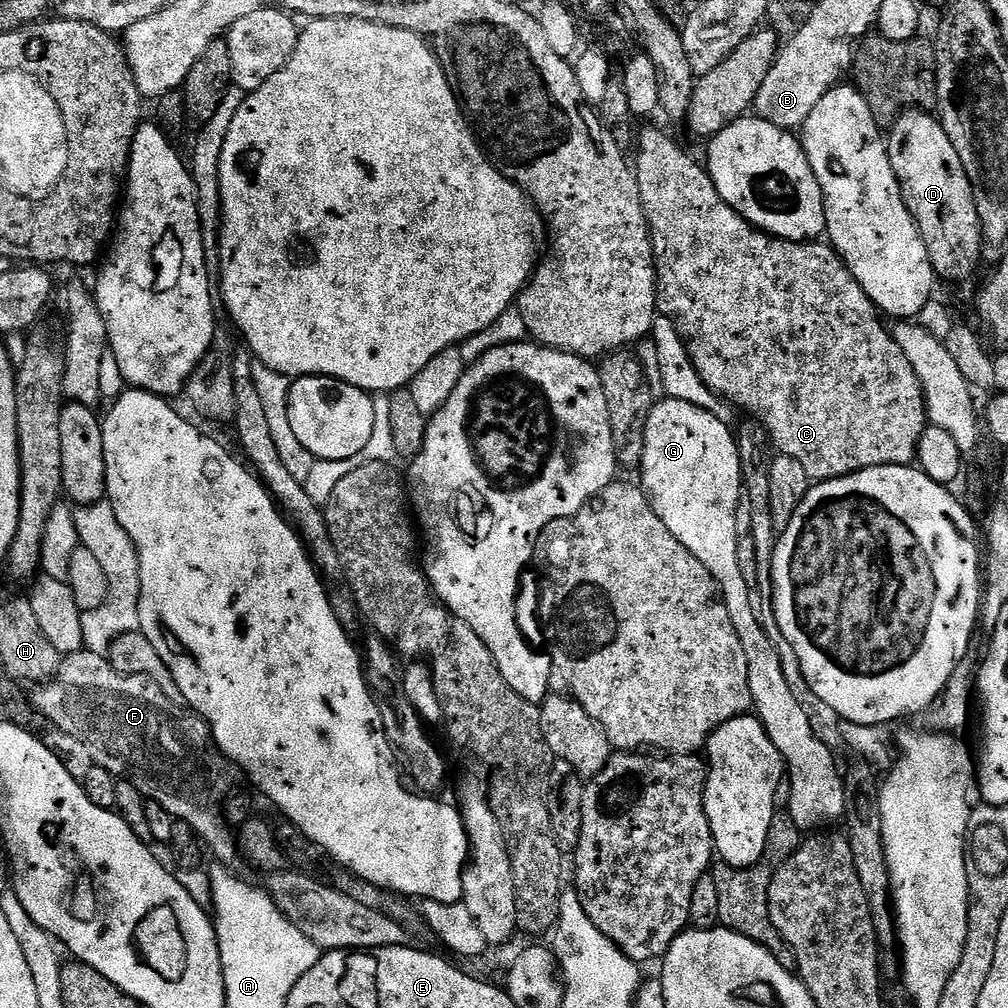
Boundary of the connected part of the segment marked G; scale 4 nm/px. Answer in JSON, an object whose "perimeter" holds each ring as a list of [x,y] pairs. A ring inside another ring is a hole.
{"perimeter":[[[664,398],[659,402],[653,403],[652,412],[648,415],[646,430],[644,431],[644,453],[642,454],[642,462],[638,469],[638,475],[641,476],[639,479],[642,481],[644,491],[648,493],[649,504],[652,505],[652,509],[658,514],[658,518],[662,518],[662,522],[666,522],[666,530],[670,530],[670,534],[674,534],[674,538],[678,538],[678,542],[682,542],[682,546],[686,546],[686,550],[690,550],[690,554],[694,554],[694,558],[698,558],[698,562],[702,562],[702,566],[706,566],[706,570],[710,570],[710,574],[714,578],[714,582],[723,599],[726,610],[730,614],[730,622],[734,622],[734,630],[738,634],[738,642],[742,642],[742,654],[746,654],[746,678],[750,682],[750,694],[752,695],[754,715],[757,720],[762,722],[762,726],[766,730],[770,742],[774,742],[774,746],[780,751],[780,759],[783,767],[786,769],[786,781],[789,784],[789,804],[786,809],[787,812],[792,815],[794,822],[801,830],[827,829],[824,828],[827,824],[832,824],[835,820],[837,823],[844,815],[844,791],[842,790],[842,782],[840,781],[840,769],[838,767],[837,757],[822,743],[818,738],[818,734],[814,734],[814,729],[810,727],[810,722],[806,719],[806,714],[802,710],[802,706],[798,706],[798,702],[794,699],[794,694],[786,682],[786,674],[782,674],[782,660],[778,658],[778,650],[774,646],[774,642],[770,642],[770,638],[766,638],[766,630],[762,630],[762,625],[760,625],[758,618],[754,615],[754,610],[752,609],[754,589],[746,585],[744,575],[741,575],[741,569],[738,567],[737,559],[735,558],[738,537],[736,527],[734,526],[734,514],[736,513],[736,507],[740,504],[742,499],[742,481],[740,479],[740,463],[738,462],[738,446],[736,445],[736,437],[733,429],[727,424],[718,422],[718,418],[714,418],[714,414],[706,414],[706,410],[702,410],[698,406],[690,406],[690,402],[678,402],[677,400]]]}

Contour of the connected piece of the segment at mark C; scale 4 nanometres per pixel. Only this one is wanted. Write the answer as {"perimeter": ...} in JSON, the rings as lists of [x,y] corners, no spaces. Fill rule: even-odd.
{"perimeter":[[[640,128],[635,137],[635,147],[634,171],[648,233],[652,236],[652,257],[656,259],[656,311],[659,315],[670,318],[674,330],[678,330],[688,349],[694,370],[698,370],[702,382],[710,386],[715,396],[727,400],[741,413],[748,412],[744,414],[757,420],[772,439],[773,449],[779,455],[795,458],[806,469],[809,481],[836,480],[840,476],[849,476],[887,464],[915,465],[920,439],[924,429],[929,427],[924,391],[918,382],[918,374],[914,374],[914,368],[910,366],[910,362],[906,362],[906,354],[902,354],[902,346],[898,346],[893,338],[889,325],[883,324],[885,321],[875,302],[869,298],[866,290],[862,290],[862,286],[858,286],[844,261],[837,256],[836,249],[824,242],[778,240],[767,232],[753,228],[721,198],[707,167],[701,161],[699,164],[694,157],[687,156],[662,129]]]}

